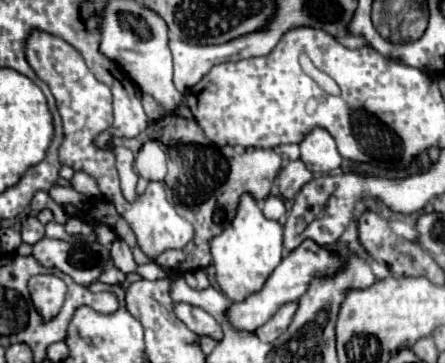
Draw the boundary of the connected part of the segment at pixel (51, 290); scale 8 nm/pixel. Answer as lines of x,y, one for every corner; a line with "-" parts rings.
38,274
30,278
28,288
30,288
32,304
36,306
44,322
48,322
48,318
54,318
60,312
64,304
64,296
66,296
66,284
58,276

